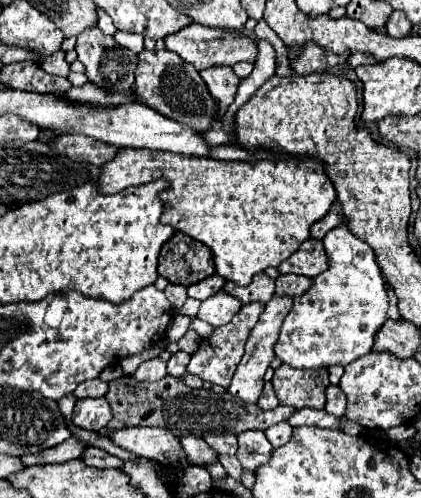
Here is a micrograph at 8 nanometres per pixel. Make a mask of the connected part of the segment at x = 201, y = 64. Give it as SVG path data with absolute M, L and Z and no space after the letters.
M190 24L184 30L178 30L176 34L170 34L164 40L166 48L170 52L176 52L184 62L192 64L198 72L212 68L212 66L234 66L238 62L254 62L258 56L258 48L254 40L248 36L242 36L234 30L222 30L222 28L208 28L202 24Z

